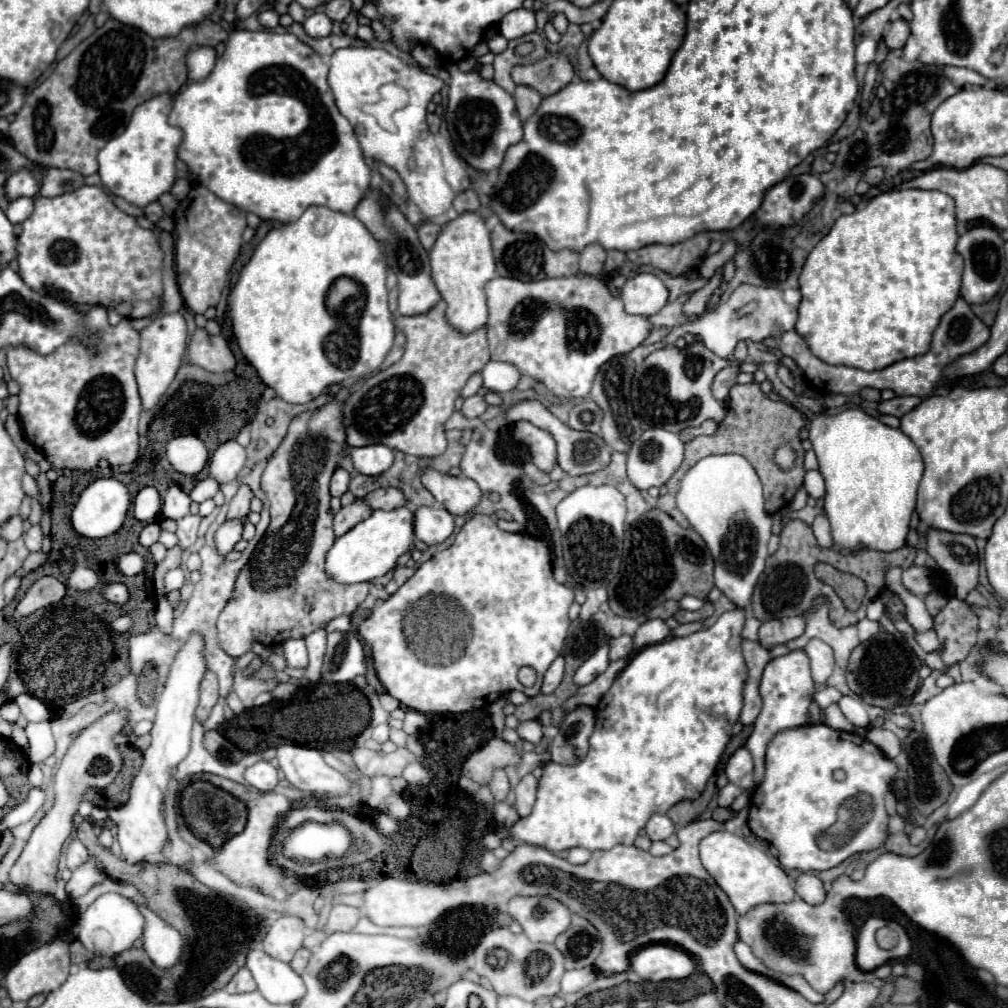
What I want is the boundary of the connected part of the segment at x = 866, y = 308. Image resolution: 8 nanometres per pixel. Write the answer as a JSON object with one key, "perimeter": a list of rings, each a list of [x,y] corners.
{"perimeter":[[[887,191],[873,197],[861,211],[841,215],[809,253],[799,275],[803,299],[795,331],[821,361],[863,371],[885,369],[897,361],[927,353],[939,319],[959,299],[963,259],[955,255],[957,239],[955,203],[941,191]]]}

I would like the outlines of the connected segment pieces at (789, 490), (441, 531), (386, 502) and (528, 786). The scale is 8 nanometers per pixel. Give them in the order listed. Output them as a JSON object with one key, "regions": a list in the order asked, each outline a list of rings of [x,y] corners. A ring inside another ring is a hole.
{"regions":[[[[749,383],[749,385],[735,385],[729,393],[729,401],[727,401],[727,415],[725,419],[717,425],[717,431],[713,435],[699,435],[695,437],[693,441],[685,443],[685,459],[683,459],[683,465],[679,467],[679,471],[667,481],[667,487],[669,487],[669,493],[667,495],[661,495],[659,501],[657,501],[657,507],[665,513],[669,513],[681,527],[689,527],[687,519],[683,519],[683,513],[677,509],[677,503],[675,503],[675,491],[679,489],[679,479],[683,479],[683,475],[703,457],[709,457],[709,455],[725,455],[725,453],[737,453],[737,455],[743,455],[751,465],[753,469],[757,471],[761,483],[763,483],[763,489],[765,489],[765,509],[773,515],[777,511],[781,511],[783,507],[787,507],[795,493],[799,491],[799,487],[803,485],[803,475],[805,475],[805,467],[803,467],[803,457],[805,457],[805,449],[801,447],[801,441],[799,441],[799,431],[805,427],[805,419],[803,415],[791,407],[789,403],[785,401],[779,401],[779,399],[773,399],[773,397],[767,397],[757,383]],[[783,443],[789,443],[795,453],[797,453],[797,463],[795,467],[785,473],[781,471],[775,461],[773,461],[773,453],[779,445]]],[[[417,507],[413,533],[427,545],[443,543],[453,533],[453,515],[443,507]]],[[[387,487],[387,489],[377,489],[365,497],[373,509],[399,509],[407,505],[407,497],[403,489],[397,487]]],[[[525,775],[521,783],[515,787],[515,809],[519,811],[521,817],[527,817],[535,805],[535,795],[537,795],[537,779],[533,775]]]]}

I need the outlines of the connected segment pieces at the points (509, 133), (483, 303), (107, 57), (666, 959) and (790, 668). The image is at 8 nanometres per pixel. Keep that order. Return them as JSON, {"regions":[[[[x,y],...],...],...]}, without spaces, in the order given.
{"regions":[[[[455,63],[447,65],[447,71],[451,75],[451,81],[445,121],[455,153],[477,171],[499,171],[507,147],[523,141],[523,125],[519,121],[513,95],[503,91],[503,87],[499,87],[495,81],[483,79],[475,71],[461,71]]],[[[463,213],[451,223],[443,225],[441,235],[433,251],[429,253],[433,281],[447,303],[445,317],[463,335],[471,331],[483,329],[487,325],[487,297],[485,297],[485,283],[491,281],[495,271],[495,257],[491,255],[491,239],[489,229],[485,227],[485,219],[481,215]]],[[[109,19],[91,37],[79,43],[65,59],[61,59],[55,65],[53,73],[27,95],[21,111],[15,115],[15,121],[9,127],[9,137],[15,149],[39,165],[73,169],[83,175],[97,173],[99,149],[111,137],[121,135],[125,131],[135,107],[147,99],[153,99],[155,95],[177,93],[187,81],[187,53],[195,47],[217,47],[217,43],[227,41],[227,35],[229,33],[219,23],[205,19],[197,27],[183,29],[175,39],[151,39],[135,27]]],[[[651,943],[633,955],[631,969],[649,981],[685,979],[695,971],[695,961],[687,951],[675,945]]],[[[791,651],[783,657],[775,657],[773,661],[767,663],[761,679],[761,699],[763,699],[763,709],[753,725],[753,733],[747,739],[745,747],[751,751],[755,759],[755,785],[763,781],[765,775],[765,749],[771,737],[783,729],[791,727],[801,727],[805,725],[805,715],[809,711],[809,703],[815,693],[815,683],[811,679],[811,669],[809,669],[809,657],[805,651]]]]}

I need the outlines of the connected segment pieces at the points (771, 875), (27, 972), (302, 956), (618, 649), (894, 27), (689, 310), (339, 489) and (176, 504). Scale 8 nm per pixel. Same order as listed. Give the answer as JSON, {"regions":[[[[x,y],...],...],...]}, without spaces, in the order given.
{"regions":[[[[715,831],[699,843],[699,851],[703,867],[727,893],[739,915],[747,913],[751,907],[761,903],[787,903],[795,897],[793,883],[789,881],[787,873],[775,863],[775,859],[735,833]]],[[[55,939],[47,945],[41,945],[39,949],[23,955],[7,973],[5,977],[5,987],[7,993],[13,1001],[27,1001],[37,993],[51,993],[57,987],[61,987],[61,983],[65,983],[67,975],[69,975],[69,941],[63,939]]],[[[299,949],[297,953],[295,953],[295,957],[293,957],[293,961],[291,961],[291,969],[295,971],[295,973],[301,973],[303,969],[305,969],[305,965],[307,965],[307,959],[309,959],[309,951],[307,949]]],[[[621,635],[617,639],[609,641],[609,659],[611,661],[619,661],[619,659],[627,659],[633,653],[633,639],[629,635]]],[[[897,19],[889,25],[889,29],[885,31],[883,35],[883,41],[885,45],[891,49],[891,51],[897,51],[897,49],[903,49],[905,43],[909,39],[909,23],[905,19]]],[[[719,269],[719,271],[709,279],[709,283],[707,283],[701,291],[693,293],[691,299],[683,305],[683,315],[685,315],[687,319],[693,319],[693,317],[697,317],[699,313],[705,311],[705,303],[707,303],[707,299],[709,299],[709,297],[713,295],[713,291],[721,285],[721,273],[723,273],[723,269]]],[[[339,467],[331,477],[331,495],[341,497],[349,489],[349,479],[349,473],[343,467]]],[[[173,485],[173,487],[169,487],[169,491],[163,497],[161,513],[167,519],[181,519],[189,513],[189,503],[191,503],[189,495],[185,491],[181,491],[177,485]]]]}

